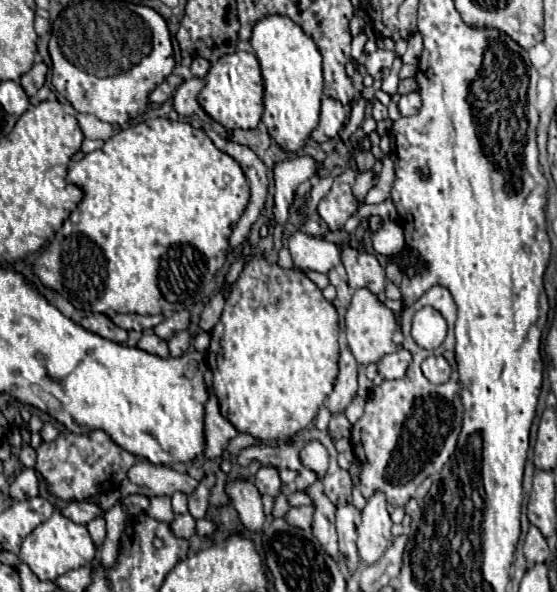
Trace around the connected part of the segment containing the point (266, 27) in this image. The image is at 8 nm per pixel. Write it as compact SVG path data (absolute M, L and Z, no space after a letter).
M267 16L253 28L251 46L259 58L265 82L263 124L269 136L287 152L299 152L319 124L319 104L323 96L321 54L293 20L285 16Z

